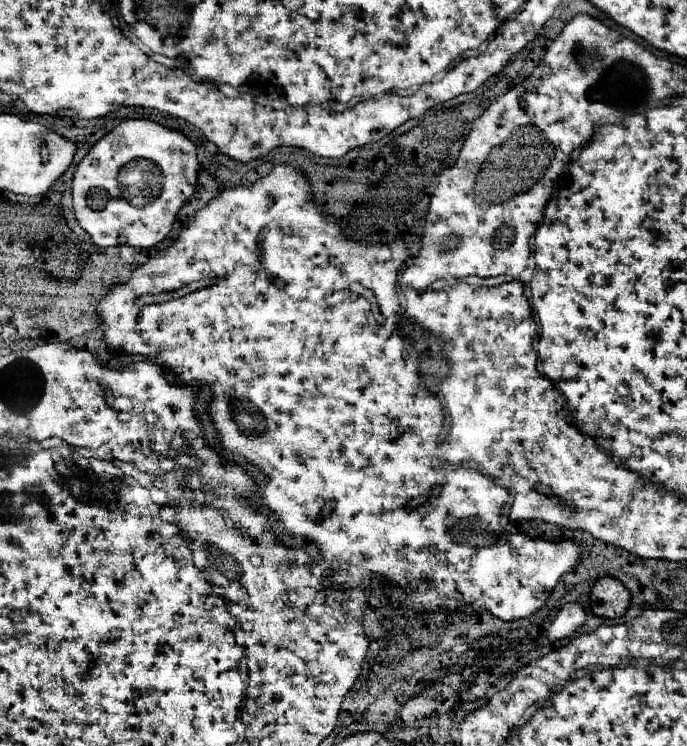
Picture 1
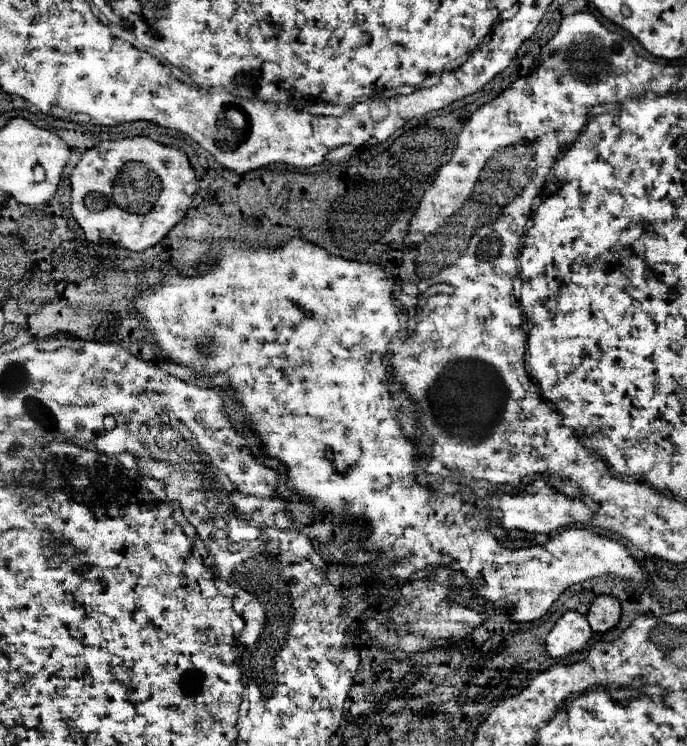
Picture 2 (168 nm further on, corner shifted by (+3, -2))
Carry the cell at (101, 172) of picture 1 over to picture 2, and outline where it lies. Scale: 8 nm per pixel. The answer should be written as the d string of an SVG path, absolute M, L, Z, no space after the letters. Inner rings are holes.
M147 136L119 138L87 150L71 174L71 214L85 232L87 242L105 240L133 252L159 244L167 232L185 216L193 196L185 194L185 184L197 182L195 170L181 148L159 144ZM125 164L141 164L135 176L121 180L121 190L113 198L113 184Z

